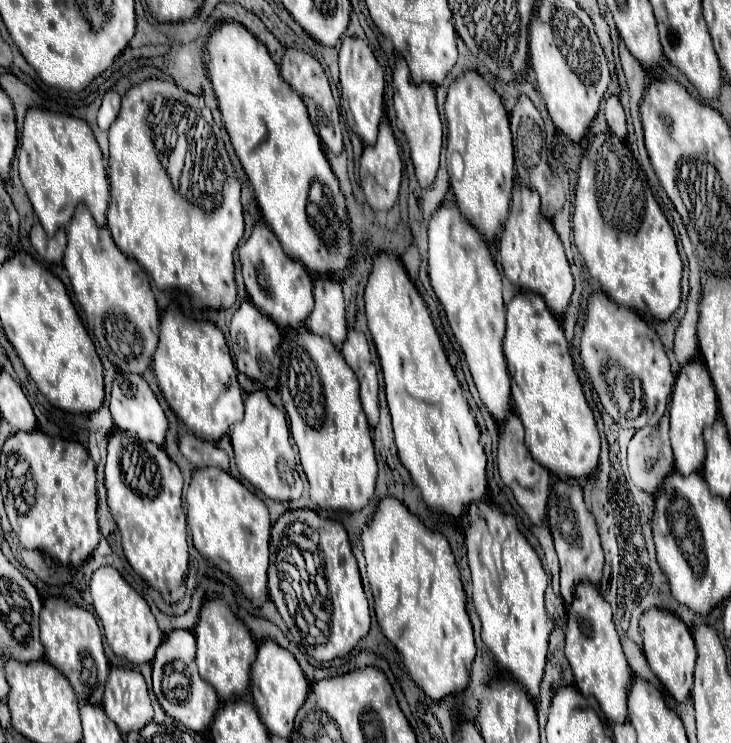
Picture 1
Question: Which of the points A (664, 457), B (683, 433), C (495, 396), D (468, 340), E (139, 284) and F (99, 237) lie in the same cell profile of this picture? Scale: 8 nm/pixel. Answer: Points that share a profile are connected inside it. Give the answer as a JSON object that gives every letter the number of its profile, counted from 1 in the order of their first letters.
{"A":1,"B":2,"C":3,"D":3,"E":4,"F":4}

